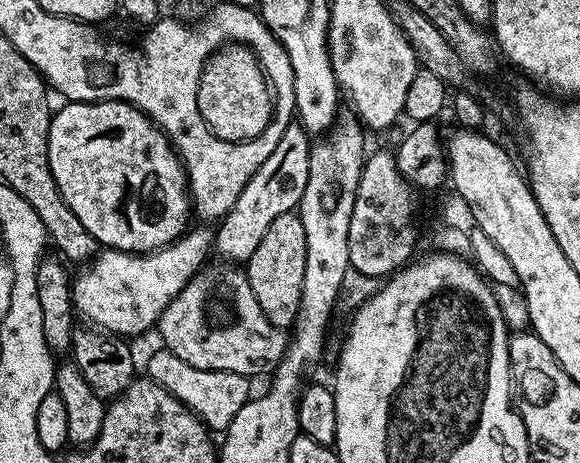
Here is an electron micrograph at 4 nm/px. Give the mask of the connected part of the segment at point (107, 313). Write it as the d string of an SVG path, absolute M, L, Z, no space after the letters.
M208 225L200 226L204 227L193 226L187 233L158 251L133 253L101 250L81 270L84 272L77 279L75 276L71 284L75 310L79 314L81 311L89 319L89 324L116 337L140 335L151 327L153 330L160 322L160 314L168 308L170 301L174 301L174 297L178 297L178 293L182 293L182 289L186 289L190 280L205 266L204 258L208 251L210 255L213 250L213 228Z

